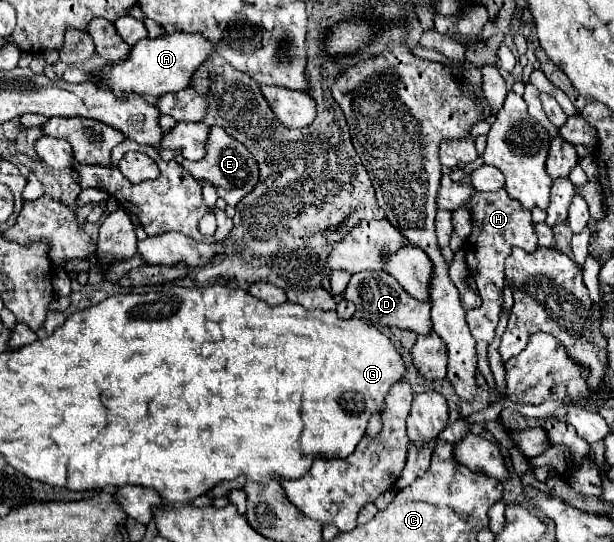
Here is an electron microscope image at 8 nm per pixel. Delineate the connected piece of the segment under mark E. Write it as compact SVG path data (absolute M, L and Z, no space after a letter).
M212 127L210 129L210 139L206 143L206 157L202 161L182 161L182 167L186 171L190 171L190 175L200 181L202 185L210 183L216 187L218 197L226 199L228 205L236 205L244 195L248 195L254 185L258 183L258 163L254 159L254 155L236 139L232 139L230 135L226 135L226 131L222 127Z

